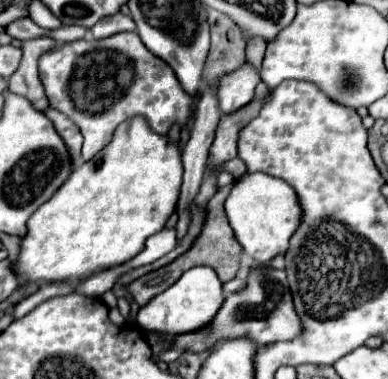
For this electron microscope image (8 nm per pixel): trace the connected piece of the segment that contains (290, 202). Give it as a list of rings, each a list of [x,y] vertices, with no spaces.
[[[245,173],[239,177],[225,199],[225,213],[237,241],[257,263],[267,263],[275,255],[285,253],[293,231],[301,223],[301,209],[295,191],[285,181],[267,173]]]

